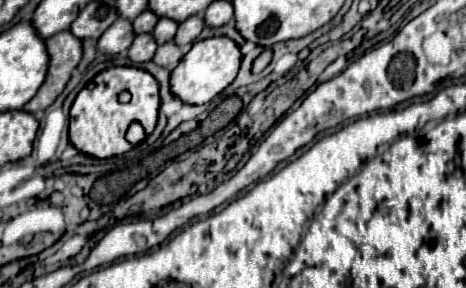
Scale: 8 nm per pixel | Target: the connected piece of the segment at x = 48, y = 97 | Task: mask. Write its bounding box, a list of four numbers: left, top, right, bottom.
[22,31,82,113]

